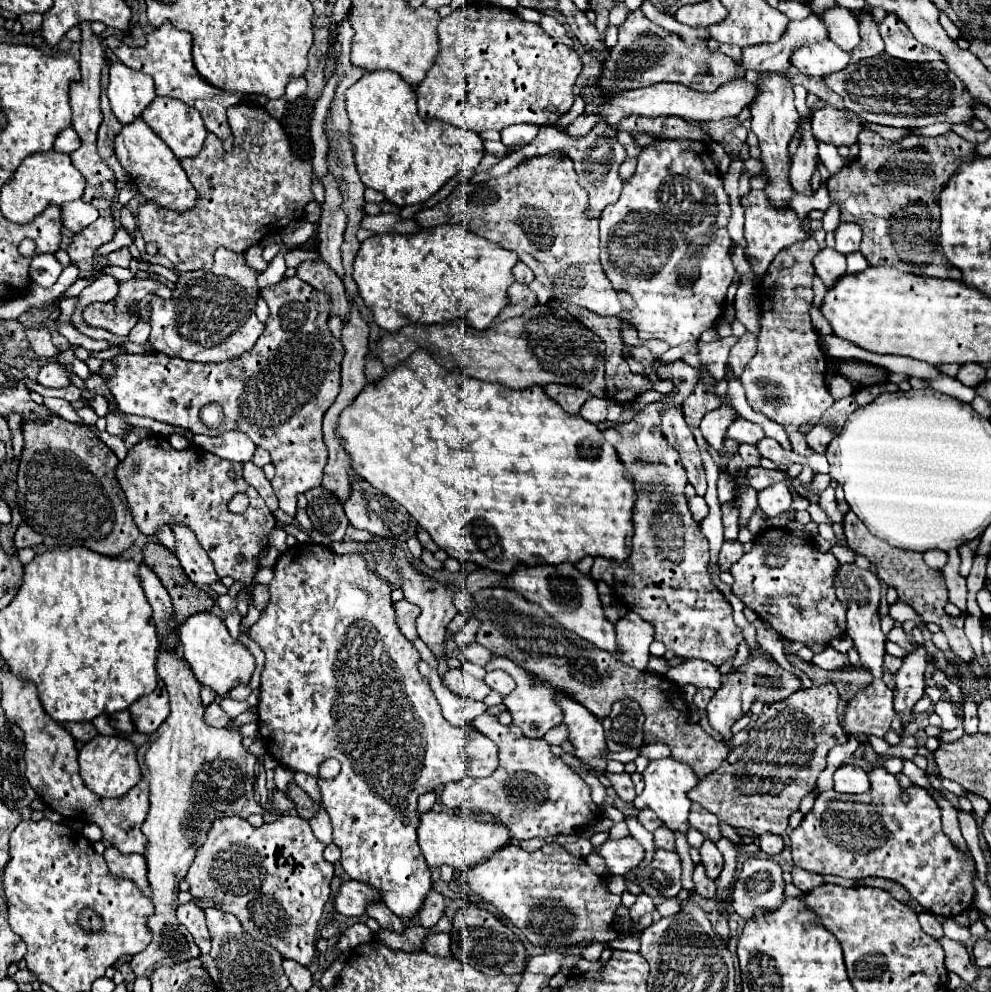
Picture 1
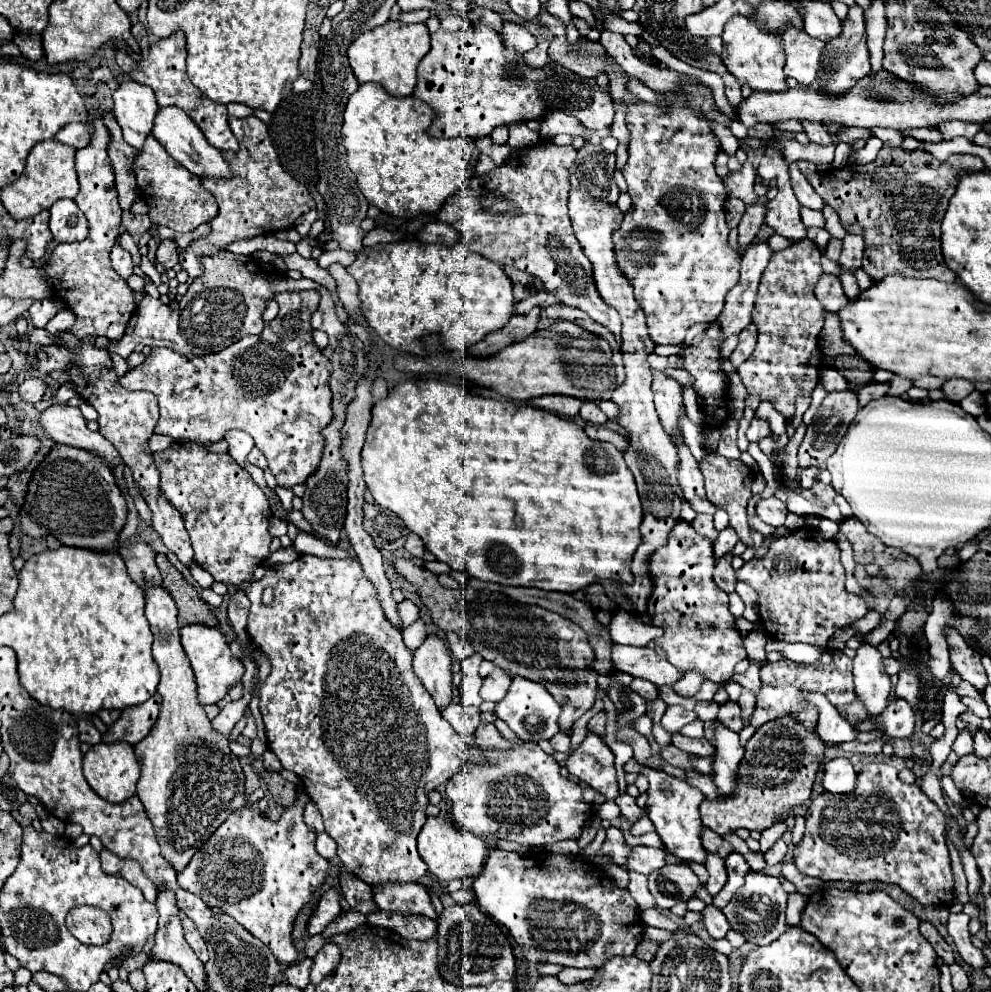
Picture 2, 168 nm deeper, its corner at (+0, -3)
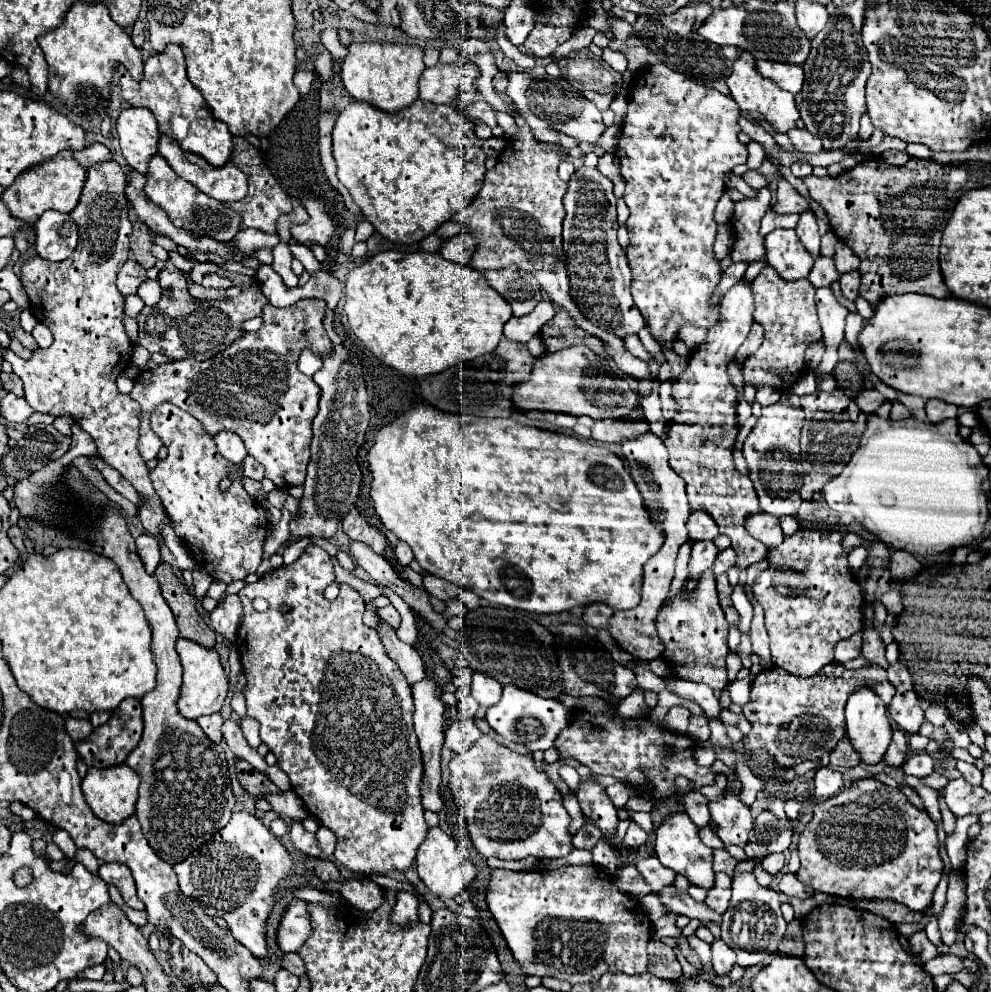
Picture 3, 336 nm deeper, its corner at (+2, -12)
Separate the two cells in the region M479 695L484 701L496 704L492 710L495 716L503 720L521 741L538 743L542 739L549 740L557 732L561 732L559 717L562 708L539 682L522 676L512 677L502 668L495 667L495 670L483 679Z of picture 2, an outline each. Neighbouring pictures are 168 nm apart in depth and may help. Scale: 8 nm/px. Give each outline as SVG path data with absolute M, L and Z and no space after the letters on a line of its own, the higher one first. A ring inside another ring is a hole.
M495 667L495 670L483 679L479 695L484 701L500 702L507 694L511 681L512 676L505 673L502 668Z
M513 676L507 694L495 704L492 710L495 716L503 720L521 741L538 743L542 739L549 740L557 732L561 732L559 717L562 714L562 708L539 682L522 678L522 676Z

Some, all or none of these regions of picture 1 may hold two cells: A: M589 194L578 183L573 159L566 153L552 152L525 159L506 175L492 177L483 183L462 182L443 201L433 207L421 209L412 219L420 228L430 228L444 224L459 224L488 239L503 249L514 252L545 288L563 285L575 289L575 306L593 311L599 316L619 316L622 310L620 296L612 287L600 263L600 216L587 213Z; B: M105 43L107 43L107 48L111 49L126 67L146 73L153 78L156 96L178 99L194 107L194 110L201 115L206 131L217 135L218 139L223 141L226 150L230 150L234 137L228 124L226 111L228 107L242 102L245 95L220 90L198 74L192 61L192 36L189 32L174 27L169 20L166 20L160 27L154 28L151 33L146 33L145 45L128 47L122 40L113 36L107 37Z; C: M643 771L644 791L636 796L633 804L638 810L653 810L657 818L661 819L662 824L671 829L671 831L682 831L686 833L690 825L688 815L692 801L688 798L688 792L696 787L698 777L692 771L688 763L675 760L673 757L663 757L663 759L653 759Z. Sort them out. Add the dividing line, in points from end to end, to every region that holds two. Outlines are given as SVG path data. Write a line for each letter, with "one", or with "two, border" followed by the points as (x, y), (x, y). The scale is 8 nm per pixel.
A: one
B: one
C: one

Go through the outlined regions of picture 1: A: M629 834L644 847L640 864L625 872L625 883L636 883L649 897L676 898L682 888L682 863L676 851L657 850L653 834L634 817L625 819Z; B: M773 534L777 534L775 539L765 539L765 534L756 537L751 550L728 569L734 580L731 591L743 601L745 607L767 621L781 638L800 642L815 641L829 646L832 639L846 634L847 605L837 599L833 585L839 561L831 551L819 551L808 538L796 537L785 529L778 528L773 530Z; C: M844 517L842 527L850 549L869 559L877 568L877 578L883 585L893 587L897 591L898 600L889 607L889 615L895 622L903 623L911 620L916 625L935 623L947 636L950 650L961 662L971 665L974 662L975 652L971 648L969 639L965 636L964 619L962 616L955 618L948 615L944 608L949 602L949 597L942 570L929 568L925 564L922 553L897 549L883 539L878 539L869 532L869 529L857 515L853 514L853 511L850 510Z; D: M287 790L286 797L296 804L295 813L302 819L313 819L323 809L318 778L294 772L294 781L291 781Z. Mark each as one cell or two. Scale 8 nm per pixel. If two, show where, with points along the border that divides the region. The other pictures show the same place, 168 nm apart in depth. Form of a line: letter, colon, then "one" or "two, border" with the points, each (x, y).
A: two, border (656, 849), (653, 857), (645, 866), (637, 867)
B: one
C: two, border (898, 599), (906, 602), (924, 622)
D: two, border (294, 781), (313, 799), (320, 802)

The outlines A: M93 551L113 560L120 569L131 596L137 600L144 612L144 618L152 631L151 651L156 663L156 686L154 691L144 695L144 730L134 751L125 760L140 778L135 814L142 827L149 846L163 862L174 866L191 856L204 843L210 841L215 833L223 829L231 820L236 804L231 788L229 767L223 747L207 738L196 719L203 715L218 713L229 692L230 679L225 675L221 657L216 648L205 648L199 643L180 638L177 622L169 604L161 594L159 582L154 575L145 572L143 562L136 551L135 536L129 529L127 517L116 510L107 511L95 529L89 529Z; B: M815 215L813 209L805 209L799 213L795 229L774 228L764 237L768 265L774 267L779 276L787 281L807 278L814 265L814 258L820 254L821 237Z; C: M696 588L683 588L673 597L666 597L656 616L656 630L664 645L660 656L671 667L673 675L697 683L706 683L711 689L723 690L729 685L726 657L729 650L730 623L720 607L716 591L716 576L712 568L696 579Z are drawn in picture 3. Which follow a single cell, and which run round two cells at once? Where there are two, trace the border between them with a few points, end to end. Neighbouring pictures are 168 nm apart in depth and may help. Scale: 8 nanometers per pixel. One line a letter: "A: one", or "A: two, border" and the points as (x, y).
A: two, border (179, 637), (175, 642), (175, 650), (183, 667), (176, 706), (184, 716), (195, 720)
B: two, border (795, 229), (800, 242), (813, 258)
C: one

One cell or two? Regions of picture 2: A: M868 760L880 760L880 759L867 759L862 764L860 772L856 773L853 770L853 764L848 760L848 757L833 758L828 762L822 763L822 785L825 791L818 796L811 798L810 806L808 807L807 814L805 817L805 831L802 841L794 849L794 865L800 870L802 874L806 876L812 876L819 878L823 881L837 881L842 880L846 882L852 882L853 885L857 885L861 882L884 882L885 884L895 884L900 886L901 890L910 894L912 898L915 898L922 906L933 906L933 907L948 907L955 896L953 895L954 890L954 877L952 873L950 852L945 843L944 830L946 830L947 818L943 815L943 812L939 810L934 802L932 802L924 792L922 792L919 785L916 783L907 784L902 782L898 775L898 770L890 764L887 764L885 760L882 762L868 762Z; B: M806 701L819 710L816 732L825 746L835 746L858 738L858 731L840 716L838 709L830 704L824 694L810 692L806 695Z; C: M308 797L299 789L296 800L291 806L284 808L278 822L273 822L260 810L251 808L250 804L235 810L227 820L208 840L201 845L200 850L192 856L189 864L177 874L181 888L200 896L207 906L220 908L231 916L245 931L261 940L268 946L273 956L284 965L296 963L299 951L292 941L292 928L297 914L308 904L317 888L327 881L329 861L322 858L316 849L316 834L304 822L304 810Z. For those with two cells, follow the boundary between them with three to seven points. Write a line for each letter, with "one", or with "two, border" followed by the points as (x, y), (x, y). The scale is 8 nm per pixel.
A: two, border (857, 773), (855, 784), (851, 791), (846, 793), (830, 793), (825, 791)
B: one
C: one

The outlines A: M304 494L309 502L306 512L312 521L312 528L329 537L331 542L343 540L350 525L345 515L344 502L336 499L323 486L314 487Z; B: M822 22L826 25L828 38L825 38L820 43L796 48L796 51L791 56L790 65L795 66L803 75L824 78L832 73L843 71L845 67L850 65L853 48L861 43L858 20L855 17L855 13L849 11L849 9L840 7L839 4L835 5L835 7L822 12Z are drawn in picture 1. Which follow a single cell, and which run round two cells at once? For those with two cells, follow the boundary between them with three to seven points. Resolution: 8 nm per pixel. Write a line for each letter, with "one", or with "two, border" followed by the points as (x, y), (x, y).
A: one
B: two, border (828, 38), (839, 47), (850, 54)

